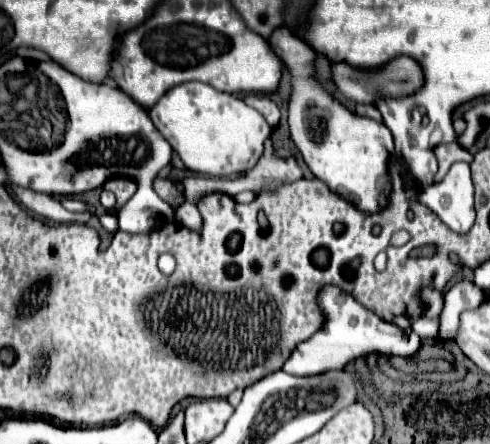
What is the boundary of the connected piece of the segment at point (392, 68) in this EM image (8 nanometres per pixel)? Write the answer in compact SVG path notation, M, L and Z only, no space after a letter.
M409 56L391 58L389 62L385 62L385 66L371 68L371 70L353 68L347 62L331 62L331 78L333 78L337 90L341 94L345 94L347 100L351 100L355 104L373 104L373 106L375 106L375 102L379 98L389 98L389 96L393 98L393 96L415 94L425 82L421 64L415 58L409 58Z

